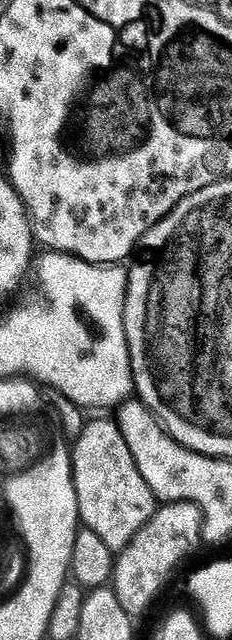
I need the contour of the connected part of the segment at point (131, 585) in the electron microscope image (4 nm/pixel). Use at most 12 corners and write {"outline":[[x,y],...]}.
{"outline":[[164,503],[116,555],[110,586],[146,614],[201,546],[196,503]]}

